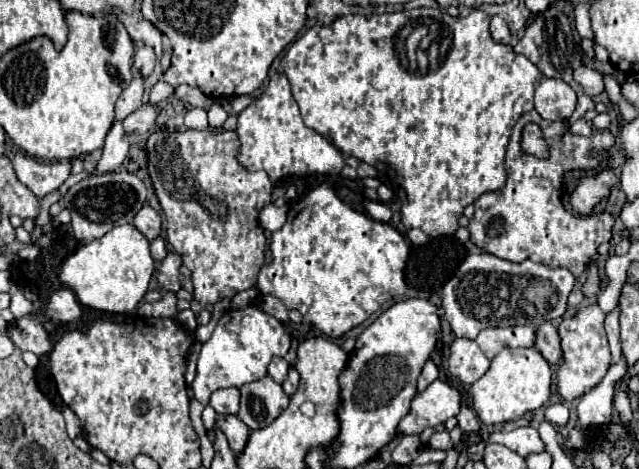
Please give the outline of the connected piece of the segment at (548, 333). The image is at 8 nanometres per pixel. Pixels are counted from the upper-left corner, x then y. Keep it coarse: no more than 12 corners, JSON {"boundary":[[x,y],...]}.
{"boundary":[[551,323],[537,329],[535,349],[551,365],[561,361],[559,335]]}

